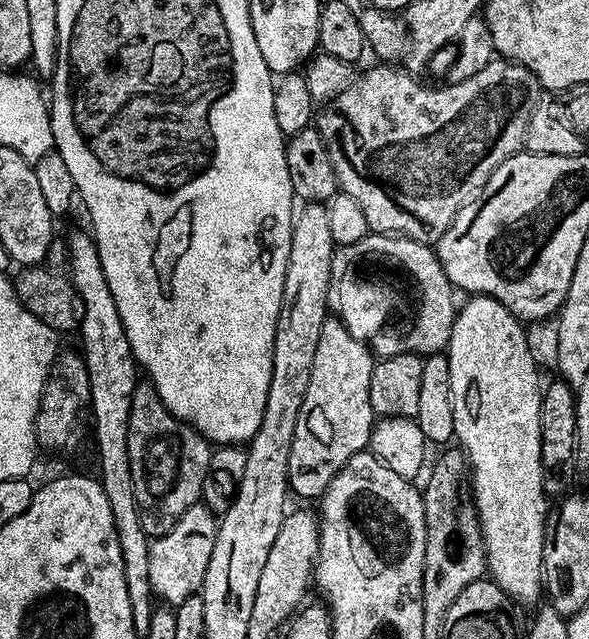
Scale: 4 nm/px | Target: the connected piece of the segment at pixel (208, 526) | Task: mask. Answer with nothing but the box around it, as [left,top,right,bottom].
[148,505,219,605]

